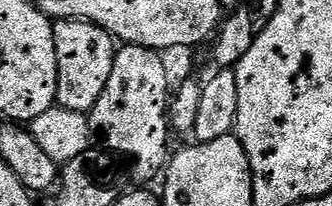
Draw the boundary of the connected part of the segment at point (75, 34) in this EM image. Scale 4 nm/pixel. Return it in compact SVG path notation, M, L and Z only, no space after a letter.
M60 19L54 23L54 40L58 58L57 106L89 113L96 105L96 101L100 101L100 93L104 93L104 85L108 85L116 40L96 25L71 19Z

